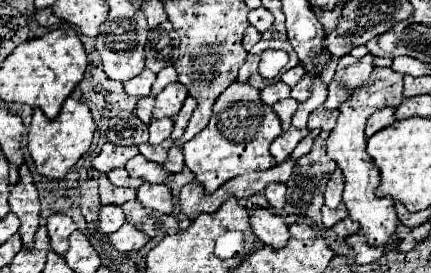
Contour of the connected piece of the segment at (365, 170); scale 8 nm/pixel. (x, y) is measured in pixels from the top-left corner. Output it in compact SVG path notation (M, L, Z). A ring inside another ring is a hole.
M374 68L368 86L364 86L362 90L356 90L354 96L350 100L346 100L346 104L340 106L340 116L336 120L336 126L326 140L328 156L344 172L344 184L346 184L344 186L344 204L348 208L350 218L360 224L360 230L362 230L362 234L366 234L366 240L370 242L370 246L382 246L388 250L396 250L400 244L400 240L394 238L400 222L398 222L398 216L394 210L394 200L378 198L374 194L380 176L378 176L378 168L372 164L372 158L364 150L366 148L364 126L366 126L366 120L376 110L380 110L384 106L396 108L402 102L402 98L404 98L402 96L402 84L404 84L402 78L404 76L394 72L392 68Z

